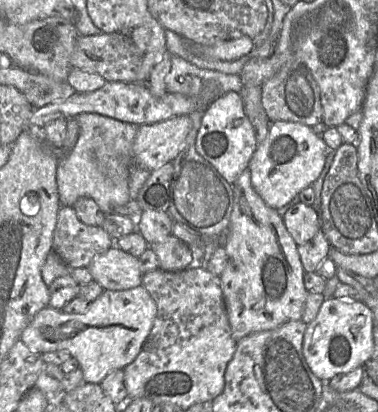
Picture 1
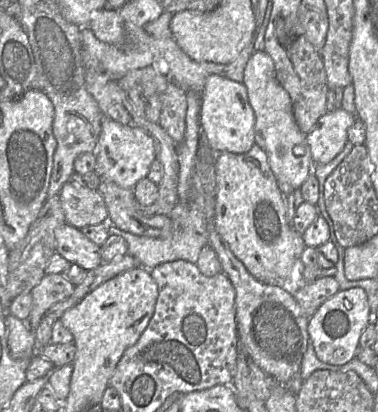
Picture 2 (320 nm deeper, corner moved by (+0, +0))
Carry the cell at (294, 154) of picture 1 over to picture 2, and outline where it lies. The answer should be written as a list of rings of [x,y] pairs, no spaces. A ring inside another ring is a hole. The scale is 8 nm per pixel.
[[[343,108],[327,111],[318,119],[306,134],[314,165],[329,163],[343,150],[348,142],[348,129],[356,120]]]

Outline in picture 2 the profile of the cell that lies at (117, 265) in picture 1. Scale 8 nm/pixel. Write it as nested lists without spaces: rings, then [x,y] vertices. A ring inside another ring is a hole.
[[[68,224],[58,226],[54,231],[56,252],[69,263],[74,263],[90,271],[103,262],[100,257],[100,247],[89,240],[80,229]]]

